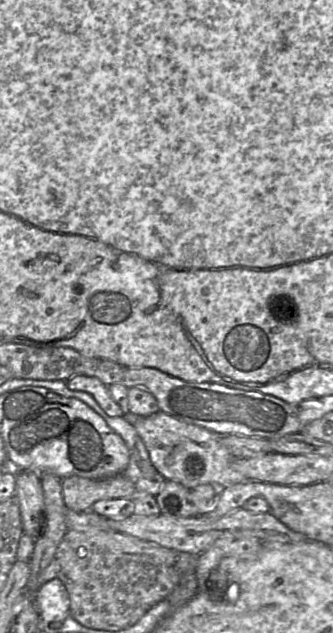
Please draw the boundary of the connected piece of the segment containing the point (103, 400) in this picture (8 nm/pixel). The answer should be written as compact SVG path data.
M77 374L68 379L66 384L71 390L89 393L109 416L123 417L125 415L111 397L108 386L98 378Z

